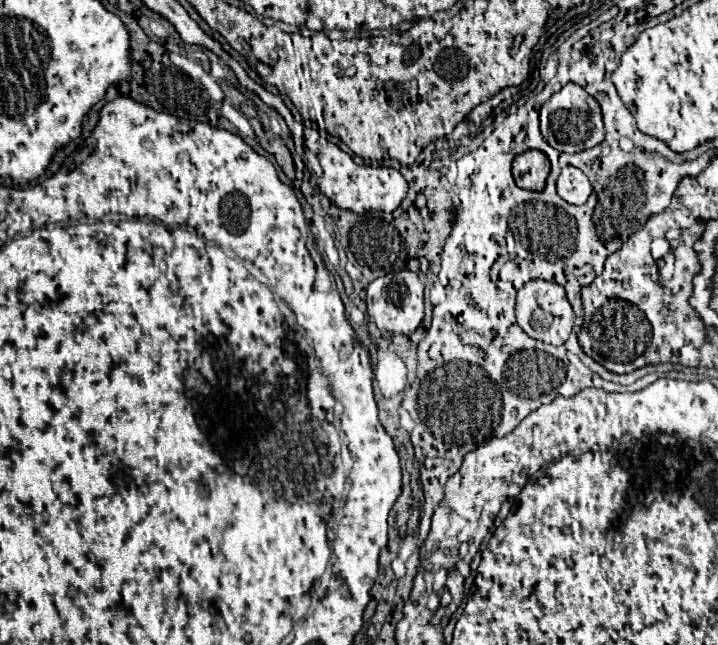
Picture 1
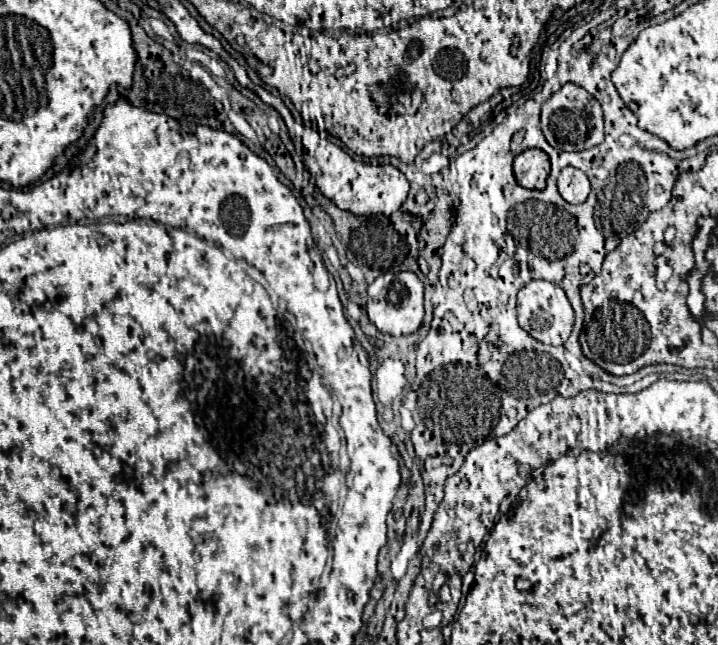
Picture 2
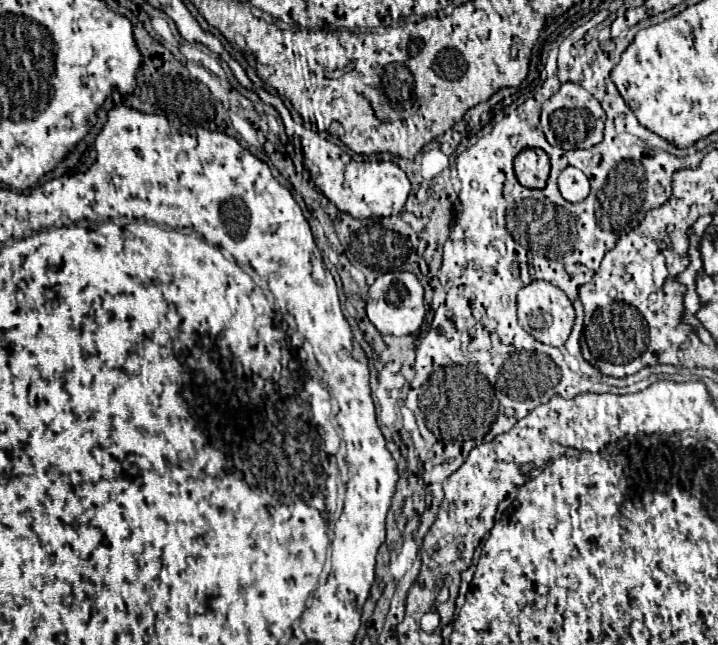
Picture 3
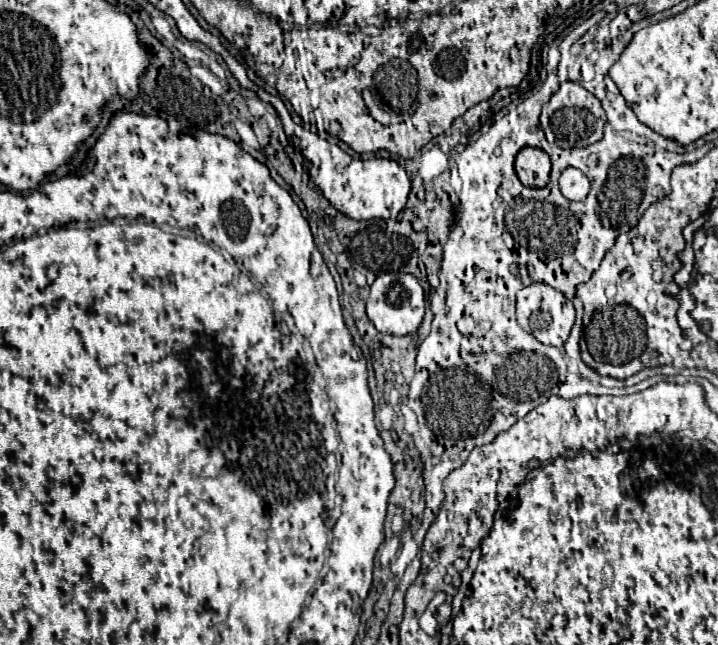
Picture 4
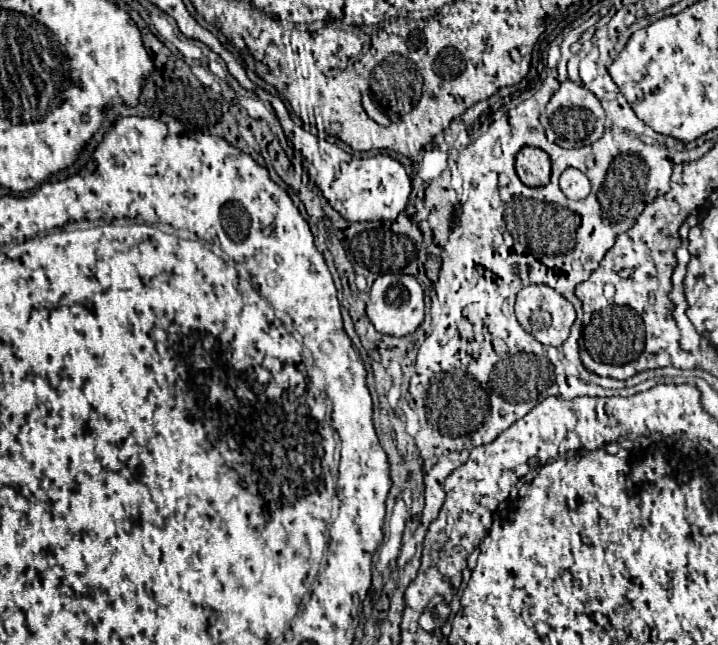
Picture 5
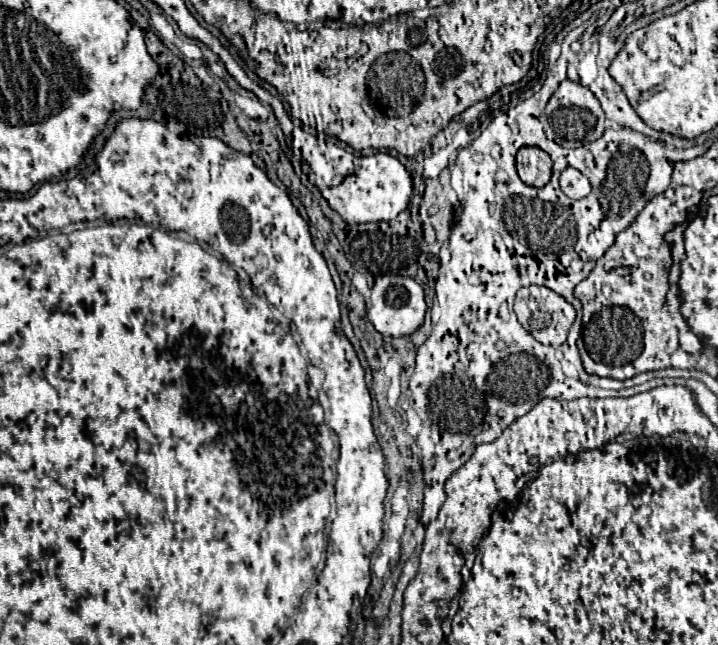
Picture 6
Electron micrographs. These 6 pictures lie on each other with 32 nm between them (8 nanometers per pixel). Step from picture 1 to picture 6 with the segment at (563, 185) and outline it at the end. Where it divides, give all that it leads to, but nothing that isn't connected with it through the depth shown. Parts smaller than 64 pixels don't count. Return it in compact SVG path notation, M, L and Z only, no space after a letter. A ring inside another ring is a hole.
M566 168L560 174L560 188L572 200L580 200L580 198L590 194L588 178L580 170L576 170L576 168Z

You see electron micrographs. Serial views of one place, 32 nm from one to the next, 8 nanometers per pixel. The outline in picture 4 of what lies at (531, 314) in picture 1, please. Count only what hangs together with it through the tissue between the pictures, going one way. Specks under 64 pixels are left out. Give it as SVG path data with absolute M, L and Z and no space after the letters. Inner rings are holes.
M534 282L518 292L518 302L516 302L516 314L518 314L518 324L530 332L538 342L562 348L570 328L574 324L574 306L572 302L556 288L544 282Z

